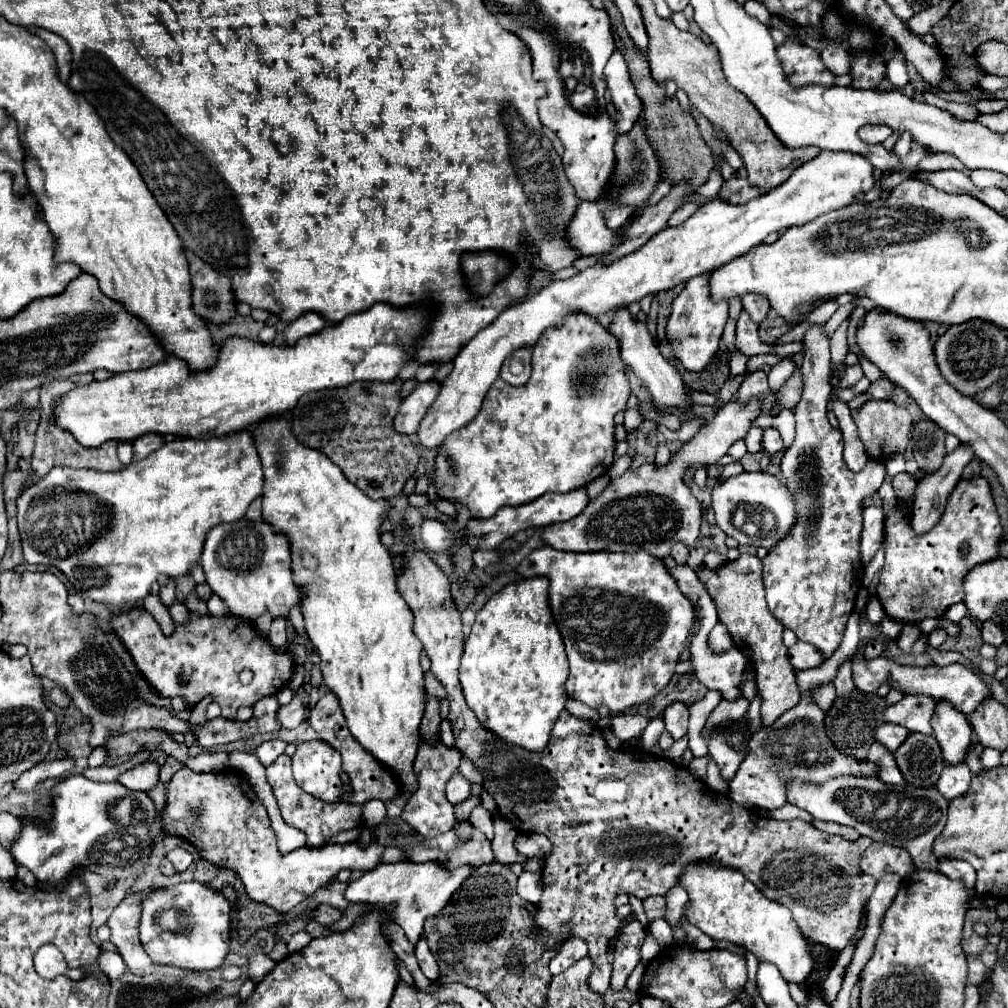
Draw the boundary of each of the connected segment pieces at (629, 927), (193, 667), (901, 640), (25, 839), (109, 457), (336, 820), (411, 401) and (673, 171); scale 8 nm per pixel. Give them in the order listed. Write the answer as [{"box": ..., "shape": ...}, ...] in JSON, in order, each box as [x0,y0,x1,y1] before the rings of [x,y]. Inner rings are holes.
[{"box":[612,919,646,989],"shape":[[[630,919],[616,937],[614,943],[614,971],[612,971],[612,989],[624,989],[626,979],[630,977],[630,973],[634,971],[634,967],[638,965],[638,951],[640,951],[640,943],[644,941],[646,931],[640,925],[638,919]]]},{"box":[114,607,294,717],"shape":[[[140,607],[114,615],[114,631],[130,651],[138,671],[150,681],[150,685],[164,697],[184,697],[196,705],[204,695],[212,695],[222,707],[222,717],[236,717],[238,707],[252,707],[264,695],[272,695],[282,689],[292,675],[294,661],[286,651],[274,651],[270,643],[260,637],[252,623],[242,617],[216,619],[212,615],[200,617],[192,613],[190,623],[176,625],[170,637],[164,637],[158,623]],[[242,669],[254,673],[248,685],[242,685],[238,675]],[[186,679],[186,683],[182,683]]]},{"box":[894,623,920,653],"shape":[[[904,623],[902,625],[902,631],[898,633],[898,639],[894,639],[896,641],[896,645],[898,645],[898,649],[902,651],[902,653],[910,653],[910,649],[912,649],[912,645],[916,643],[916,639],[920,637],[920,629],[918,629],[918,625],[916,623]]]},{"box":[12,775,158,881],"shape":[[[70,775],[64,781],[60,781],[60,785],[54,787],[54,819],[44,825],[26,823],[22,827],[20,837],[14,841],[12,855],[14,855],[14,861],[28,867],[38,881],[62,881],[72,873],[74,865],[86,865],[90,871],[108,875],[114,879],[138,877],[150,865],[150,855],[154,849],[150,827],[156,821],[156,817],[158,817],[156,805],[144,791],[126,789],[118,781],[96,783],[86,779],[84,775]],[[118,801],[126,801],[126,825],[120,825],[118,821],[114,821],[108,811]]]},{"box":[32,375,122,477],"shape":[[[76,375],[76,379],[56,379],[52,383],[44,383],[42,393],[40,393],[40,423],[36,429],[36,445],[34,445],[34,455],[32,455],[32,471],[36,473],[36,477],[46,477],[50,469],[54,467],[72,467],[72,469],[96,469],[96,471],[120,471],[122,463],[118,461],[116,455],[116,441],[106,441],[96,449],[90,447],[82,447],[76,437],[70,435],[70,431],[58,427],[52,419],[52,411],[54,411],[54,403],[56,399],[60,399],[62,395],[66,395],[68,391],[80,387],[80,385],[90,385],[94,381],[94,375]]]},{"box":[266,755,364,849],"shape":[[[280,755],[272,765],[268,765],[266,767],[266,777],[268,777],[268,783],[270,783],[272,791],[280,793],[282,819],[286,819],[286,823],[300,829],[302,833],[306,833],[306,847],[310,847],[310,849],[322,847],[330,837],[338,835],[340,831],[354,829],[354,827],[362,825],[362,821],[364,821],[362,819],[362,805],[346,803],[346,801],[326,803],[326,801],[320,801],[320,799],[308,795],[306,791],[302,791],[296,785],[296,781],[292,779],[292,767],[288,763],[288,755]]]},{"box":[394,381,440,435],"shape":[[[426,381],[418,383],[418,387],[404,399],[396,419],[394,419],[394,429],[406,435],[414,435],[430,409],[430,403],[438,397],[440,393],[440,383],[438,381]]]},{"box":[608,11,714,193],"shape":[[[620,11],[608,13],[610,21],[612,21],[612,35],[616,41],[618,51],[624,55],[626,63],[628,63],[628,71],[632,77],[632,83],[636,87],[638,97],[642,99],[644,105],[644,119],[648,125],[648,133],[652,135],[652,145],[658,149],[660,161],[662,161],[662,177],[670,179],[672,185],[676,185],[678,179],[684,179],[684,175],[692,175],[692,187],[690,193],[696,191],[696,187],[700,187],[706,179],[708,173],[714,169],[714,159],[710,153],[710,147],[702,141],[700,131],[692,119],[692,115],[682,113],[680,105],[676,99],[664,99],[664,85],[658,85],[650,71],[648,71],[648,61],[640,59],[640,55],[636,55],[636,47],[632,47],[632,39],[628,39],[628,33],[624,31],[624,23],[620,19]]]}]

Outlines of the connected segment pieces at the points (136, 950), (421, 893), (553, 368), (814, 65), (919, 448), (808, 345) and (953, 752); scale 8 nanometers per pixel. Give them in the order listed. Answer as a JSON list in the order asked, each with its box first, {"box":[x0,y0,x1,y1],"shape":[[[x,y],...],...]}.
[{"box":[108,887,188,977],"shape":[[[150,887],[138,893],[132,893],[120,901],[120,905],[112,911],[108,919],[108,927],[112,929],[110,941],[118,947],[118,953],[122,955],[124,963],[134,975],[176,975],[186,977],[188,973],[176,967],[160,967],[150,961],[146,951],[140,943],[140,915],[142,915],[142,901],[152,895],[152,891],[158,891],[158,887]]]},{"box":[346,861,476,945],"shape":[[[398,861],[398,863],[380,863],[374,869],[366,871],[358,881],[352,881],[346,889],[346,899],[350,903],[370,903],[376,907],[386,907],[398,923],[408,941],[416,945],[422,939],[422,925],[428,917],[438,915],[452,895],[462,887],[462,883],[472,877],[476,867],[462,865],[456,869],[448,869],[444,863],[426,861],[426,863],[412,863],[412,861]]]},{"box":[434,315,630,519],"shape":[[[576,315],[576,319],[568,319],[568,323],[564,323],[564,327],[556,327],[556,331],[544,331],[544,335],[540,337],[540,343],[536,343],[536,347],[532,347],[532,375],[530,375],[530,381],[520,385],[520,387],[512,387],[508,383],[502,383],[502,379],[498,379],[494,383],[494,387],[488,391],[480,413],[468,425],[460,427],[452,435],[448,435],[444,439],[444,443],[438,447],[436,473],[434,473],[438,495],[442,495],[450,501],[458,499],[460,503],[464,503],[470,509],[472,517],[488,519],[500,507],[524,505],[524,503],[530,503],[530,501],[542,497],[548,491],[568,493],[568,491],[584,487],[590,481],[594,481],[596,477],[608,473],[608,469],[614,461],[614,415],[618,411],[624,411],[626,399],[630,395],[630,385],[628,385],[626,373],[624,373],[624,363],[620,363],[618,349],[620,349],[620,345],[616,343],[616,339],[612,339],[612,335],[608,335],[608,331],[600,325],[600,321],[598,319],[584,319],[584,315]]]},{"box":[776,37,836,87],"shape":[[[788,37],[782,45],[778,45],[776,55],[792,87],[804,85],[832,87],[836,81],[836,75],[824,65],[820,53],[802,45],[794,37]]]},{"box":[910,421,944,473],"shape":[[[918,421],[910,433],[910,449],[914,451],[916,463],[926,473],[938,471],[944,459],[944,431],[932,421]]]},{"box":[764,327,886,657],"shape":[[[824,327],[806,331],[800,373],[804,385],[802,397],[794,407],[796,437],[780,463],[782,477],[786,477],[786,487],[796,503],[798,521],[764,557],[764,587],[772,615],[792,629],[800,641],[812,643],[828,657],[840,645],[864,575],[858,549],[862,531],[860,503],[884,483],[886,467],[884,463],[868,461],[860,473],[854,473],[842,459],[842,433],[826,419],[832,385]]]},{"box":[932,699,972,765],"shape":[[[934,699],[932,729],[934,737],[942,747],[946,763],[950,765],[962,763],[972,743],[972,727],[968,723],[968,717],[960,713],[950,701]]]}]

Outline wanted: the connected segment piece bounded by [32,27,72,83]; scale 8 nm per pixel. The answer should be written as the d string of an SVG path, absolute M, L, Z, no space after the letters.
M34 27L32 33L38 35L38 37L42 37L42 39L46 41L46 45L52 49L52 53L54 53L54 57L56 57L58 77L60 77L60 81L66 83L68 77L70 77L70 63L72 63L72 55L70 55L70 47L68 47L68 43L66 43L60 35L50 33L50 31L46 31L46 29L38 29L38 27Z

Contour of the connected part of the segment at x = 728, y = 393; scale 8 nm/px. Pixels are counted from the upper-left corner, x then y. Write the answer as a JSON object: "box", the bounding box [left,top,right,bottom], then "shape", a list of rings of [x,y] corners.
{"box":[720,377,744,405],"shape":[[[738,377],[738,379],[728,379],[724,385],[722,385],[722,389],[720,389],[720,405],[724,405],[724,403],[728,403],[732,397],[734,397],[734,393],[738,391],[738,387],[740,387],[740,383],[742,383],[742,379],[744,377]]]}

